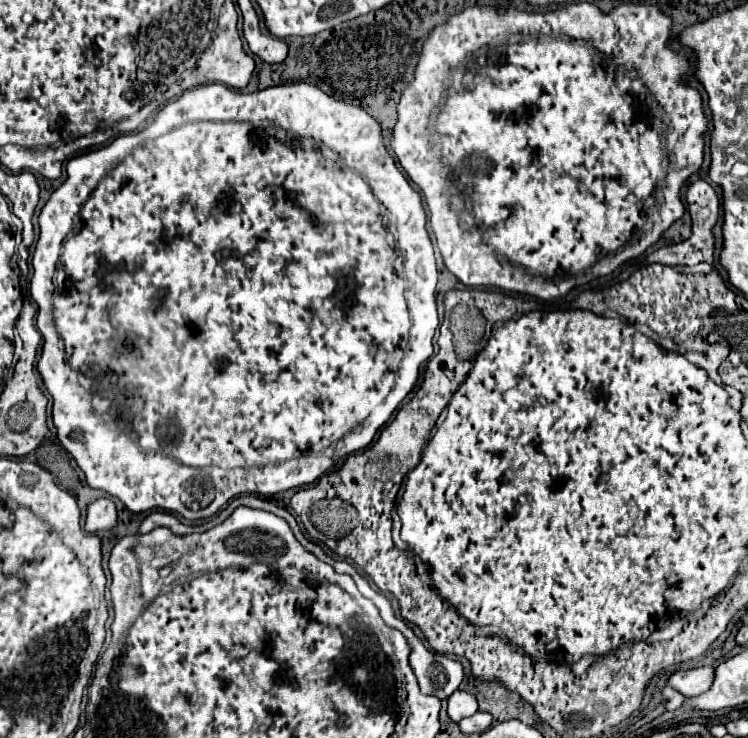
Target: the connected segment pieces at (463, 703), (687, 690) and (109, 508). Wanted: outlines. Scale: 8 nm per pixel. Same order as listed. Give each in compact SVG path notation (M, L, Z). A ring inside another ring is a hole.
M456 690L450 698L448 698L448 716L454 722L460 722L466 716L472 716L478 710L476 704L476 696L464 690Z
M702 666L702 668L694 668L694 670L674 672L668 678L668 686L678 690L684 696L698 696L710 688L712 680L714 680L714 668Z
M98 498L88 504L86 510L86 530L98 532L98 530L110 530L116 524L116 506L110 498Z

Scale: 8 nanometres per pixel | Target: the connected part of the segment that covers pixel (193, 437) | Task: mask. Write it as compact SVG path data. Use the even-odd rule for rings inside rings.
M306 82L272 86L252 94L235 92L224 84L208 84L182 90L172 100L168 98L168 102L160 106L158 112L148 118L148 122L142 122L138 130L112 136L104 144L86 144L86 150L72 154L67 161L66 182L50 196L38 216L40 238L32 256L34 276L30 282L30 294L38 304L36 326L44 336L38 372L54 400L52 418L58 440L72 454L90 488L100 488L110 496L116 496L132 512L170 510L188 520L200 520L214 516L230 498L240 494L270 496L312 484L322 474L332 470L338 460L368 448L378 428L388 422L392 412L418 382L420 366L432 356L432 336L438 328L438 268L434 246L436 250L440 251L440 248L436 234L430 228L430 210L424 194L414 190L411 182L408 184L406 176L396 168L396 162L384 148L380 124L366 110L336 100ZM90 150L112 150L112 154L122 154L122 162L118 162L118 166L114 166L114 170L110 170L110 174L106 174L106 178L94 186L94 194L86 198L86 152ZM208 438L212 438L212 446L204 446Z

